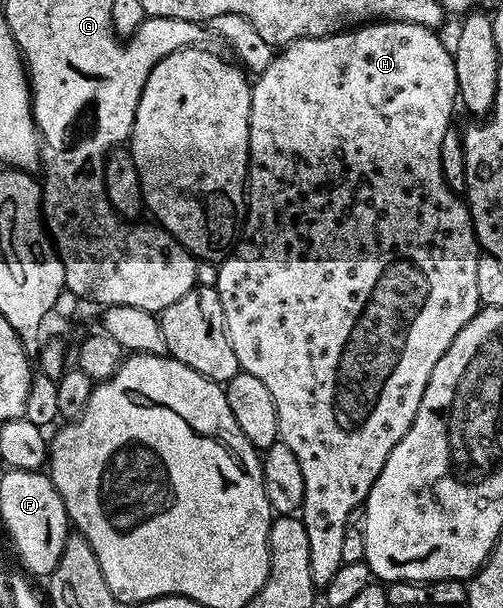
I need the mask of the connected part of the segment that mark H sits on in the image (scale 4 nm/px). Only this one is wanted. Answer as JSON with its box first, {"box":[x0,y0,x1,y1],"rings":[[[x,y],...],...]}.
{"box":[216,20,480,586],"rings":[[[383,20],[383,21],[381,21],[381,22],[367,22],[367,23],[365,23],[365,24],[363,24],[363,25],[361,25],[361,26],[359,26],[359,27],[357,27],[357,28],[355,28],[355,29],[353,29],[353,30],[347,30],[347,31],[345,31],[345,32],[331,32],[331,33],[330,33],[330,35],[329,35],[329,36],[309,36],[309,37],[308,37],[308,38],[304,38],[304,39],[303,39],[303,40],[294,40],[294,41],[293,41],[293,42],[292,42],[292,43],[291,43],[291,44],[287,44],[287,45],[285,45],[285,47],[283,47],[283,48],[282,48],[282,49],[281,49],[281,51],[279,51],[279,52],[278,52],[278,53],[277,53],[277,54],[275,54],[275,55],[274,55],[274,57],[272,57],[272,58],[271,58],[271,62],[270,62],[270,63],[269,63],[269,64],[268,64],[268,68],[267,68],[267,69],[266,69],[266,70],[264,70],[264,71],[263,71],[263,72],[262,72],[262,73],[260,73],[260,74],[258,74],[258,75],[257,75],[257,76],[256,76],[256,79],[255,79],[255,80],[254,80],[254,81],[253,81],[253,84],[252,84],[252,87],[251,87],[251,89],[250,89],[250,167],[249,167],[249,169],[248,169],[248,199],[247,199],[247,202],[246,202],[246,206],[245,206],[245,209],[244,209],[244,223],[243,223],[243,224],[242,224],[242,225],[241,225],[241,228],[240,228],[240,239],[239,239],[239,240],[238,240],[238,241],[237,241],[237,243],[235,243],[235,245],[234,245],[234,247],[233,247],[233,249],[232,249],[232,251],[231,251],[231,253],[230,253],[230,255],[229,255],[229,256],[227,256],[227,257],[226,257],[226,259],[225,259],[225,260],[223,260],[223,261],[221,261],[221,263],[219,263],[219,264],[218,264],[218,282],[217,282],[217,285],[216,285],[216,287],[217,287],[217,289],[218,289],[218,293],[219,293],[219,294],[220,294],[220,302],[221,302],[221,303],[222,303],[222,305],[223,305],[223,306],[224,306],[224,322],[225,322],[225,323],[226,323],[226,333],[227,333],[227,334],[228,334],[228,342],[232,342],[232,351],[233,351],[233,352],[235,352],[235,353],[236,353],[236,362],[237,362],[237,363],[238,363],[238,366],[239,366],[239,369],[241,369],[241,371],[243,371],[243,372],[247,372],[247,373],[248,373],[248,374],[253,374],[253,375],[254,375],[254,376],[255,376],[255,377],[256,377],[256,378],[260,378],[260,382],[264,382],[264,387],[266,387],[266,389],[267,389],[267,390],[268,390],[268,391],[270,391],[270,393],[272,393],[272,402],[276,402],[276,418],[277,418],[277,419],[278,419],[278,434],[279,434],[279,437],[280,437],[280,440],[281,440],[281,443],[284,443],[284,444],[286,444],[286,445],[287,445],[287,446],[288,446],[288,450],[292,450],[292,454],[296,454],[296,459],[298,459],[298,461],[300,461],[300,470],[301,470],[301,472],[302,472],[302,473],[303,473],[303,474],[304,474],[304,502],[303,502],[303,503],[302,503],[302,507],[301,507],[301,509],[300,509],[300,518],[301,518],[301,519],[302,519],[302,521],[303,521],[303,522],[304,522],[304,530],[308,530],[308,550],[309,550],[309,551],[310,551],[310,555],[311,555],[311,557],[312,557],[312,578],[313,578],[313,579],[314,579],[314,583],[315,583],[315,585],[318,585],[318,586],[325,586],[325,584],[327,584],[327,583],[328,583],[328,582],[332,582],[332,574],[336,574],[336,570],[340,570],[340,566],[341,566],[341,565],[342,565],[342,564],[343,564],[343,563],[342,563],[342,555],[343,555],[343,554],[344,554],[344,526],[345,526],[345,525],[346,525],[346,523],[347,523],[347,522],[348,522],[348,514],[349,514],[349,513],[350,513],[350,511],[352,511],[352,509],[354,509],[354,508],[361,508],[361,507],[363,507],[363,505],[365,505],[365,502],[366,502],[366,496],[367,496],[367,495],[368,495],[368,493],[369,493],[369,492],[370,492],[370,491],[371,491],[371,490],[372,490],[372,486],[373,486],[373,485],[374,485],[374,483],[375,483],[375,482],[376,482],[376,478],[377,478],[377,477],[378,477],[378,475],[379,475],[379,474],[380,474],[380,470],[384,470],[384,462],[388,462],[388,454],[392,454],[392,446],[396,446],[396,442],[400,442],[400,438],[404,438],[404,434],[408,434],[408,426],[412,426],[412,418],[416,418],[416,409],[418,409],[418,408],[419,408],[419,407],[420,407],[420,398],[424,398],[424,386],[428,386],[428,378],[432,378],[432,370],[433,370],[433,368],[434,368],[434,367],[436,367],[436,362],[440,362],[440,354],[444,354],[444,350],[448,350],[448,346],[452,346],[452,338],[453,338],[453,337],[454,337],[454,336],[455,336],[455,335],[456,335],[456,334],[460,334],[460,330],[461,330],[461,329],[462,329],[462,327],[463,327],[463,326],[465,326],[465,325],[466,325],[466,324],[467,324],[467,323],[468,323],[468,321],[470,321],[470,320],[471,320],[471,319],[472,319],[472,317],[474,317],[474,315],[476,315],[476,314],[477,314],[477,312],[478,312],[478,310],[479,310],[479,307],[480,307],[480,305],[479,305],[479,302],[478,302],[478,299],[477,299],[477,298],[475,298],[475,296],[474,296],[474,292],[475,292],[475,290],[476,290],[476,262],[477,262],[477,261],[478,261],[478,258],[479,258],[479,255],[480,255],[480,249],[479,249],[479,247],[478,247],[478,239],[477,239],[477,238],[476,238],[476,234],[475,234],[475,233],[474,233],[474,232],[473,232],[473,231],[472,231],[472,225],[471,225],[471,223],[470,223],[470,209],[469,209],[469,207],[467,207],[467,206],[468,206],[468,205],[467,205],[467,203],[466,203],[466,201],[465,201],[465,199],[463,199],[463,197],[462,197],[462,196],[461,196],[461,195],[459,195],[459,193],[456,193],[456,192],[451,192],[451,191],[449,191],[449,189],[450,189],[450,188],[449,188],[449,186],[448,186],[448,182],[447,182],[447,181],[446,181],[446,179],[445,179],[445,178],[444,178],[444,170],[443,170],[443,169],[442,169],[442,168],[440,168],[440,167],[439,167],[439,166],[438,166],[438,144],[439,144],[439,143],[440,143],[440,142],[444,142],[444,134],[445,134],[445,133],[446,133],[446,131],[448,131],[448,124],[446,124],[446,119],[448,119],[448,118],[449,118],[449,116],[450,116],[450,115],[452,115],[452,114],[453,114],[453,112],[454,112],[454,104],[455,104],[455,108],[456,108],[456,89],[455,89],[455,87],[454,87],[454,58],[453,58],[453,55],[450,55],[450,54],[448,54],[448,48],[447,48],[447,45],[446,45],[446,48],[445,48],[445,46],[444,46],[444,45],[442,45],[442,44],[441,44],[441,42],[440,42],[440,41],[438,41],[438,35],[439,35],[439,33],[438,33],[438,32],[437,32],[437,31],[435,31],[435,29],[433,29],[433,28],[425,28],[425,27],[424,27],[424,26],[420,26],[420,25],[419,25],[419,24],[413,24],[413,23],[412,23],[412,22],[404,22],[404,21],[403,21],[403,20]]]}

